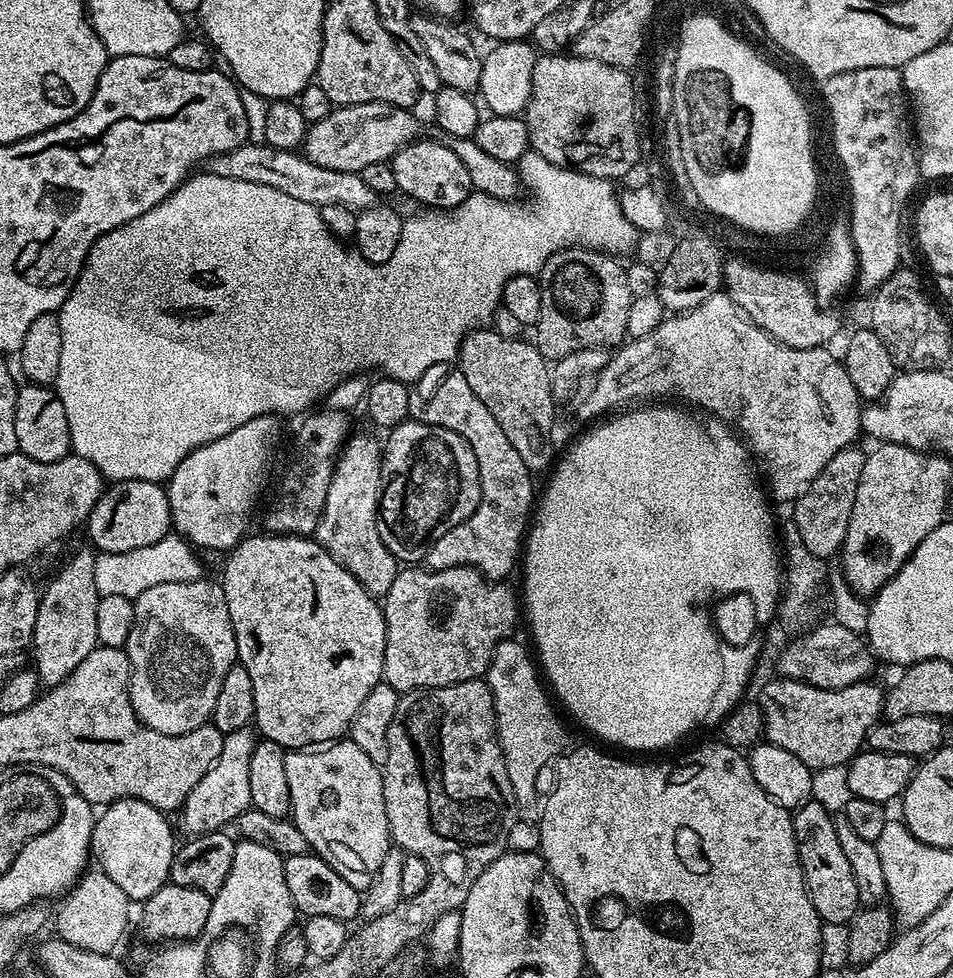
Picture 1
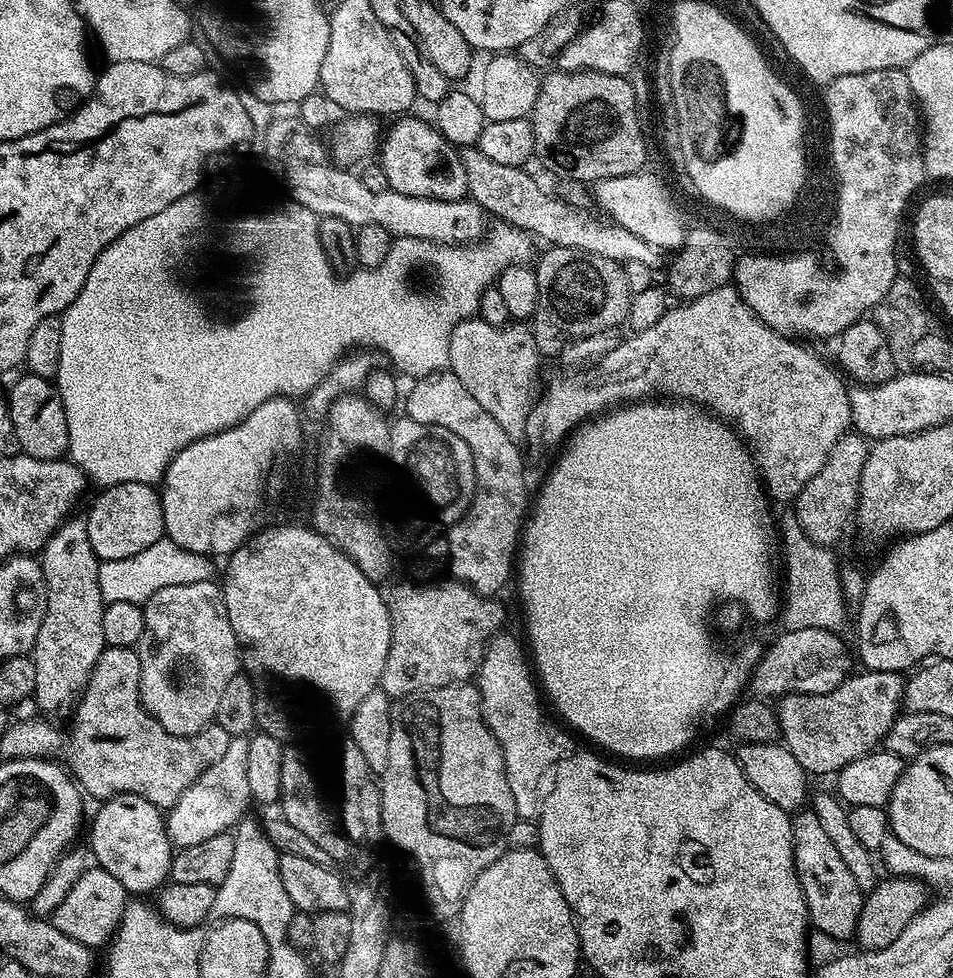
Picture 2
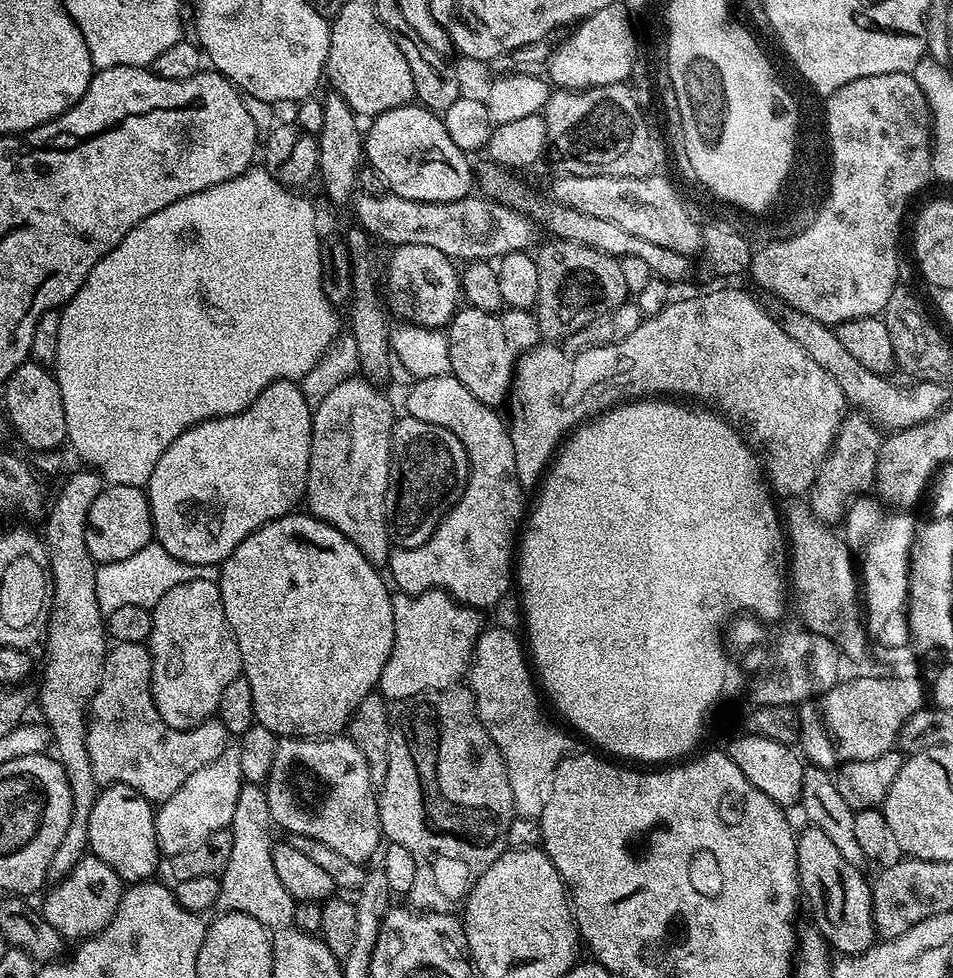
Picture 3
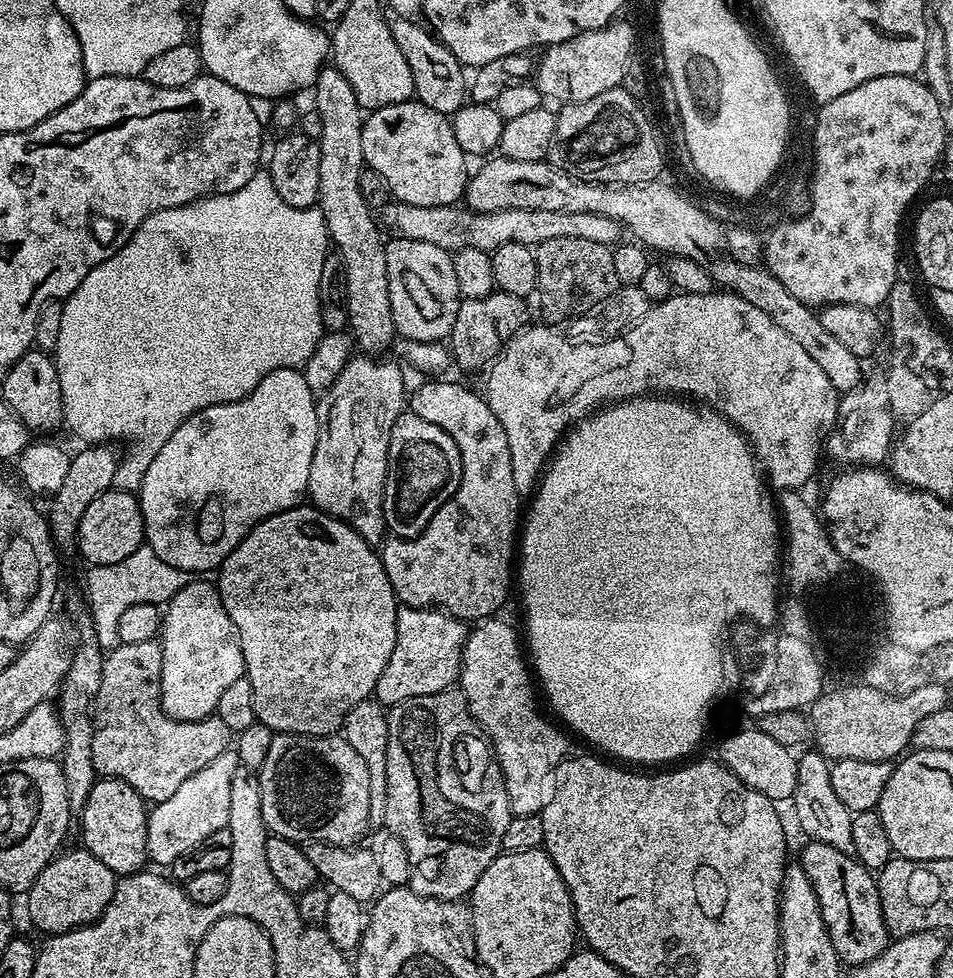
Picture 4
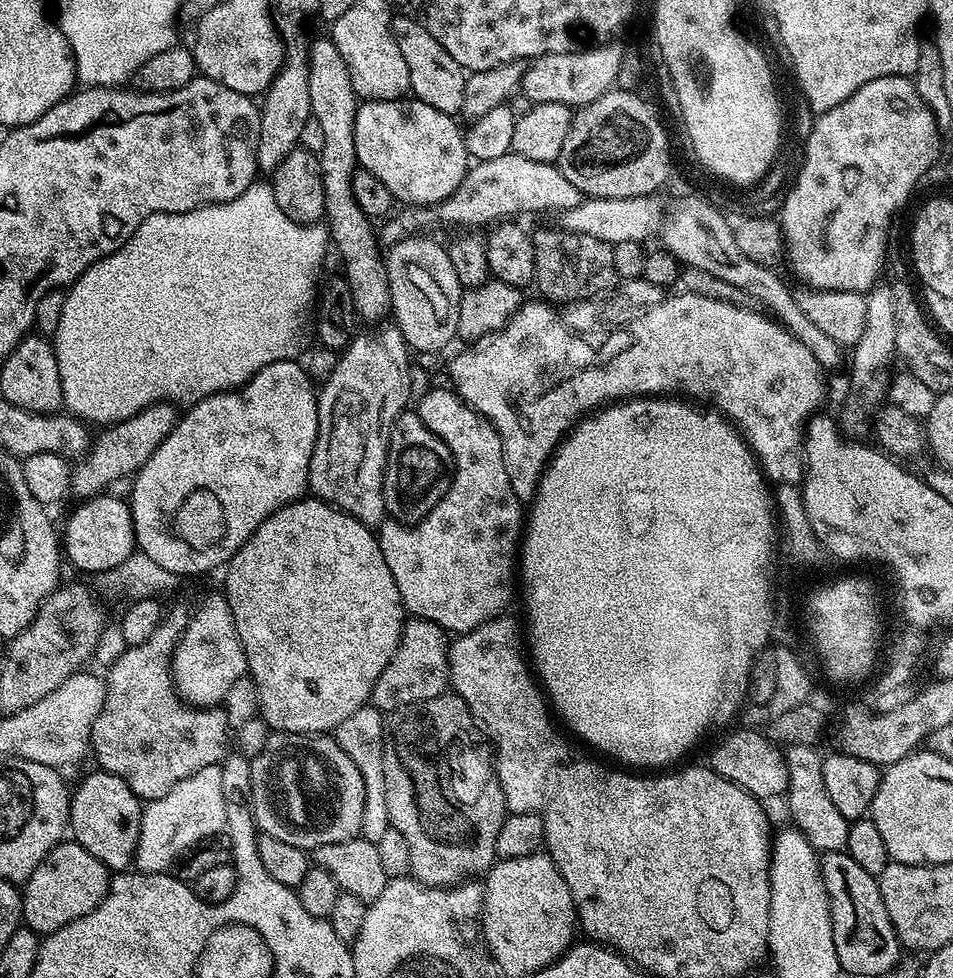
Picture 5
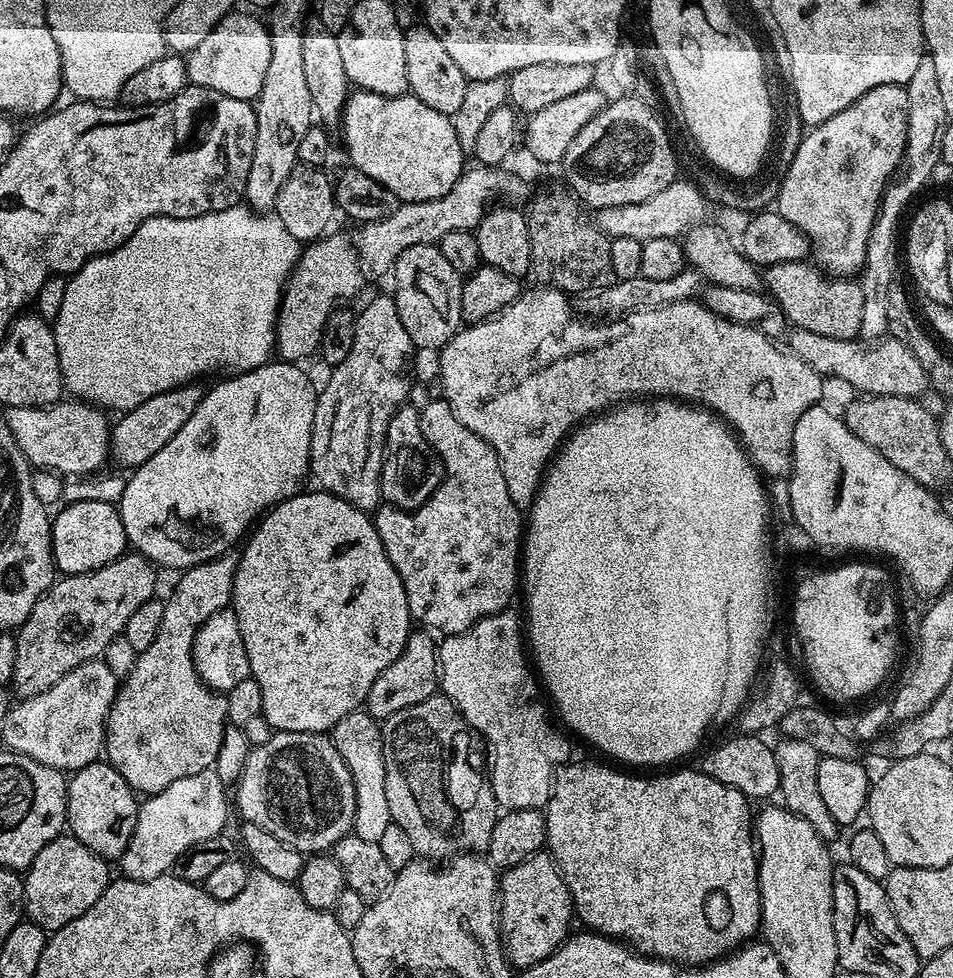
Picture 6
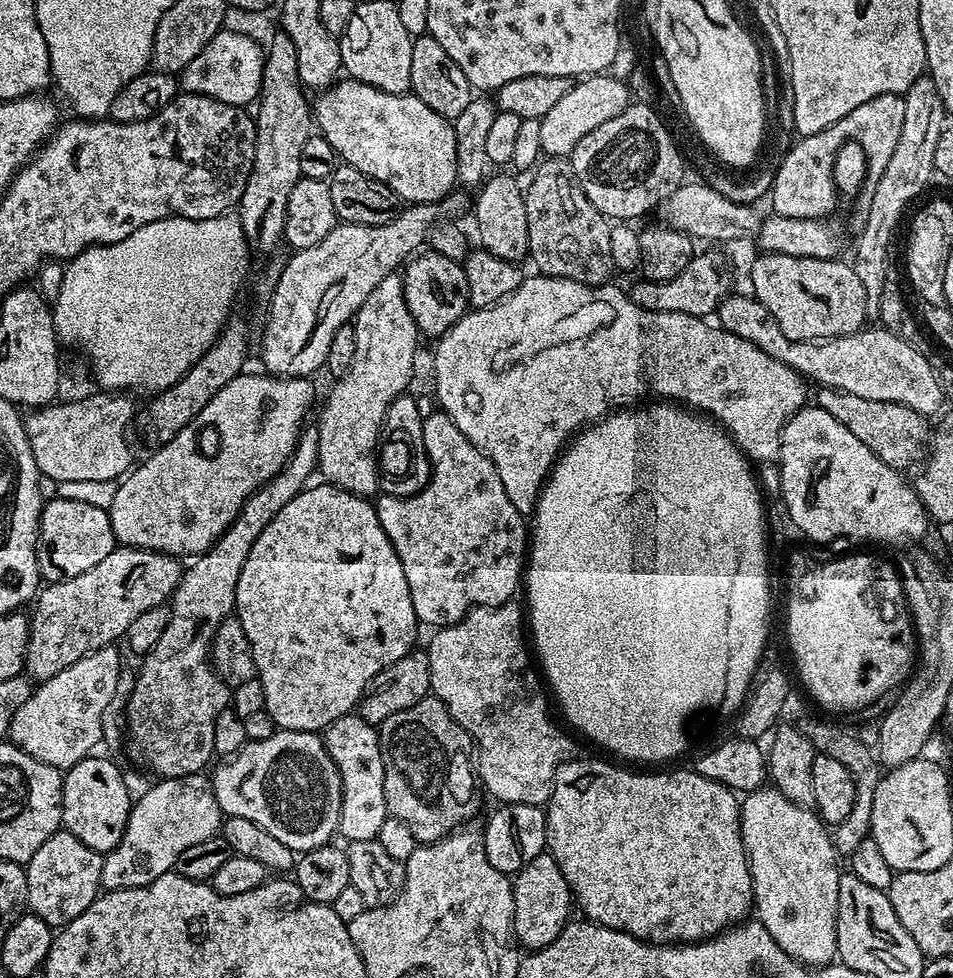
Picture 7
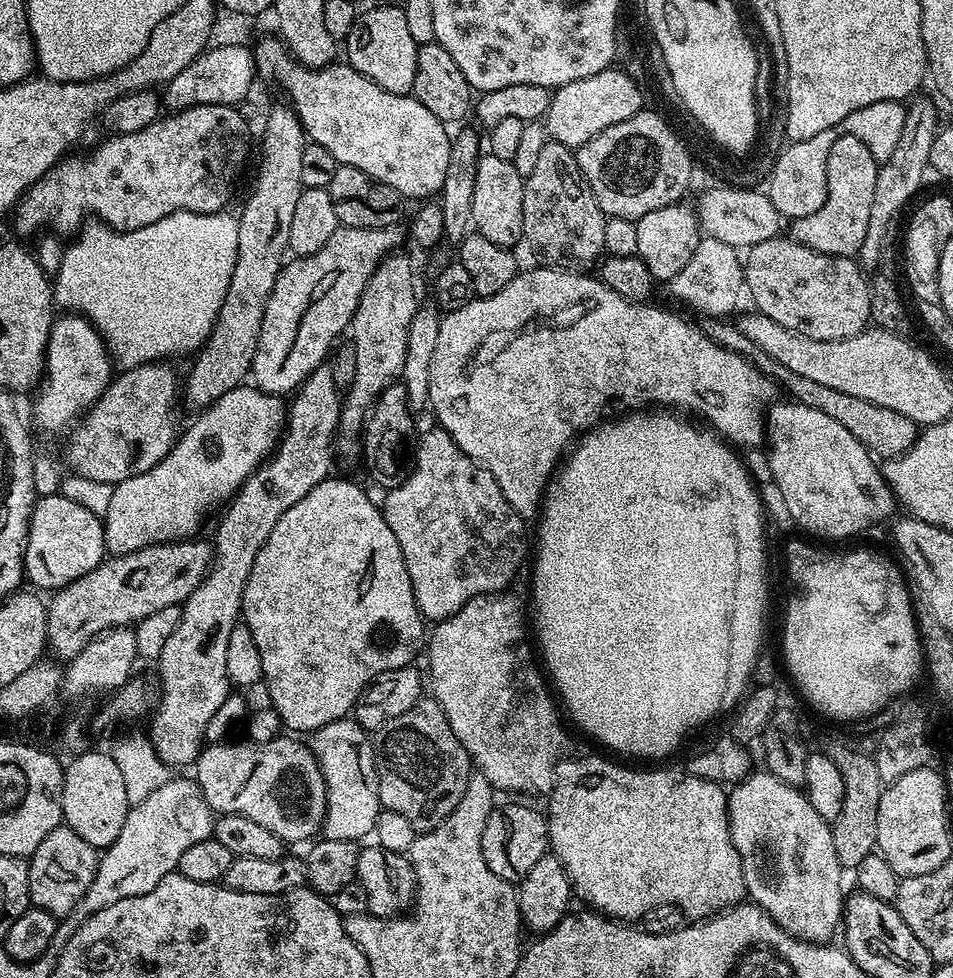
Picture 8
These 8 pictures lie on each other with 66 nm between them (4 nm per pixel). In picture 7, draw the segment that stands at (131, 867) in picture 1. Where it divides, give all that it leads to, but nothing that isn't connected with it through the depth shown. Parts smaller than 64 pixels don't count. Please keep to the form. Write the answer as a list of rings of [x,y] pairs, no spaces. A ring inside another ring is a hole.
[[[93,754],[63,773],[63,827],[70,834],[74,834],[74,838],[86,842],[90,850],[101,854],[112,852],[114,846],[122,842],[122,834],[126,834],[126,822],[134,803],[127,792],[124,772],[115,762],[115,759],[107,755]]]

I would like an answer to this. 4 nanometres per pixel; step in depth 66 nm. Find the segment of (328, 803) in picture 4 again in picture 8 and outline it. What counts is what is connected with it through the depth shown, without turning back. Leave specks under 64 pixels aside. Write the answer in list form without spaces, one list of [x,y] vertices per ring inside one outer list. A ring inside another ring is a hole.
[[[281,734],[278,739],[261,744],[212,742],[205,746],[195,762],[194,779],[213,813],[242,814],[242,818],[251,818],[253,822],[266,826],[266,830],[278,834],[278,838],[289,845],[296,844],[299,840],[311,841],[324,826],[326,782],[322,778],[322,770],[314,758],[311,747],[300,740],[303,739]]]

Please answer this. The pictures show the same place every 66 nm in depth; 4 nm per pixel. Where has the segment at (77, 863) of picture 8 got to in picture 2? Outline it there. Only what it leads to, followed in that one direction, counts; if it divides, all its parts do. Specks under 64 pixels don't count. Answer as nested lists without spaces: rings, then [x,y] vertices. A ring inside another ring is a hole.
[[[90,866],[82,874],[82,878],[78,878],[78,882],[70,886],[70,892],[66,894],[58,910],[52,912],[50,919],[54,926],[58,926],[58,930],[62,930],[62,934],[74,938],[74,942],[82,942],[90,949],[100,950],[116,933],[116,927],[120,925],[124,908],[129,902],[130,894],[124,889],[122,882],[114,878],[114,874],[99,866]]]

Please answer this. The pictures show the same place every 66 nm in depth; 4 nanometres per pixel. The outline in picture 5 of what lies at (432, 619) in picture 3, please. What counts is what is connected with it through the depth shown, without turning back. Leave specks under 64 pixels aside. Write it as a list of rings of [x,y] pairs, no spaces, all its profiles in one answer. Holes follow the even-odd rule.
[[[409,619],[405,623],[398,650],[394,650],[394,658],[382,670],[378,682],[374,682],[371,705],[385,714],[391,714],[402,706],[410,706],[414,702],[426,702],[426,698],[438,698],[445,695],[449,687],[448,650],[449,641],[444,629],[429,620]]]

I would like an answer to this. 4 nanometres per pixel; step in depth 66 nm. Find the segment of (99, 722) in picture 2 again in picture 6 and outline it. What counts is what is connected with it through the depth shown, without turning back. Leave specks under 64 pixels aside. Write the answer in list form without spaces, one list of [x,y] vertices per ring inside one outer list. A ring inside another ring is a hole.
[[[235,551],[225,552],[223,556],[214,558],[210,562],[199,564],[193,568],[185,568],[179,573],[180,581],[173,586],[172,593],[166,596],[164,600],[162,626],[158,626],[158,638],[154,638],[154,642],[150,642],[150,646],[146,646],[146,650],[139,652],[134,666],[130,670],[130,674],[116,689],[116,697],[112,703],[111,710],[108,711],[108,723],[104,729],[103,755],[106,757],[107,763],[111,764],[114,770],[118,770],[118,774],[122,774],[122,778],[126,778],[126,782],[131,786],[132,791],[137,794],[161,792],[162,790],[166,790],[166,786],[170,786],[170,782],[178,782],[178,778],[190,778],[190,774],[202,774],[202,770],[206,770],[215,765],[216,759],[218,758],[218,750],[222,750],[222,734],[228,724],[228,715],[226,714],[226,702],[228,698],[225,693],[215,692],[204,683],[204,679],[200,677],[198,670],[194,666],[192,647],[194,646],[194,638],[202,625],[205,624],[211,616],[218,614],[224,608],[231,605],[232,583],[236,577],[237,559],[238,556]]]

